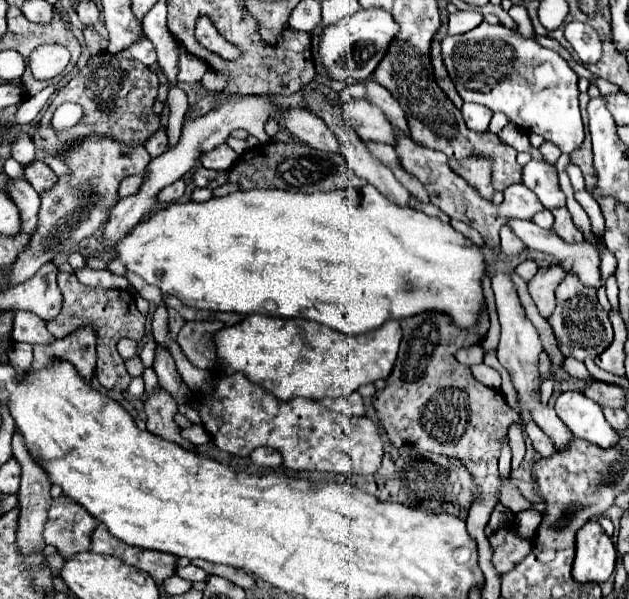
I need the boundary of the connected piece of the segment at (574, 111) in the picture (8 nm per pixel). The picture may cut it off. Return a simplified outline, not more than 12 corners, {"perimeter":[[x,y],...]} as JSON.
{"perimeter":[[505,25],[445,37],[463,101],[571,153],[577,75]]}

